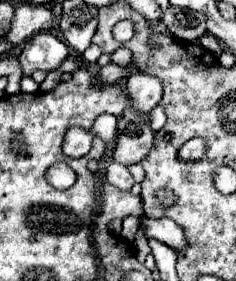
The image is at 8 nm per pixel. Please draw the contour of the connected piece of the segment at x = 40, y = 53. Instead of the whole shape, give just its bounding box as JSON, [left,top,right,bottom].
[19,32,69,76]

